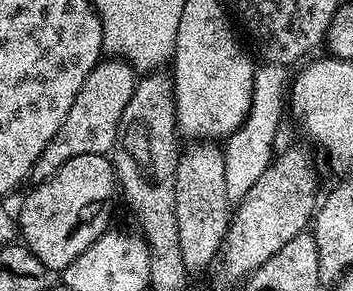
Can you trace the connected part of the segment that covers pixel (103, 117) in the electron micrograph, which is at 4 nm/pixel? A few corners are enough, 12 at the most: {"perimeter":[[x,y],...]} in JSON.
{"perimeter":[[121,58],[85,76],[33,164],[49,180],[73,156],[110,155],[137,71]]}

